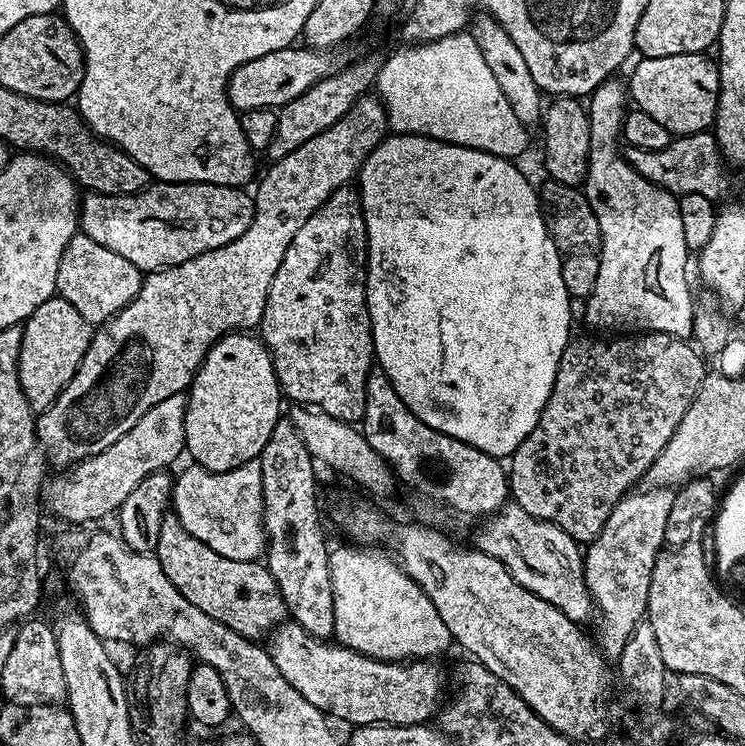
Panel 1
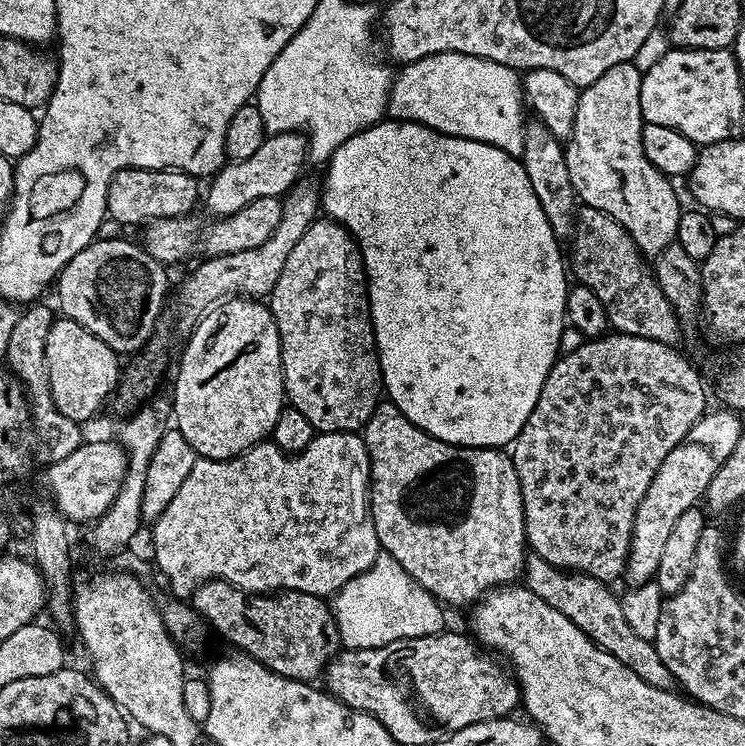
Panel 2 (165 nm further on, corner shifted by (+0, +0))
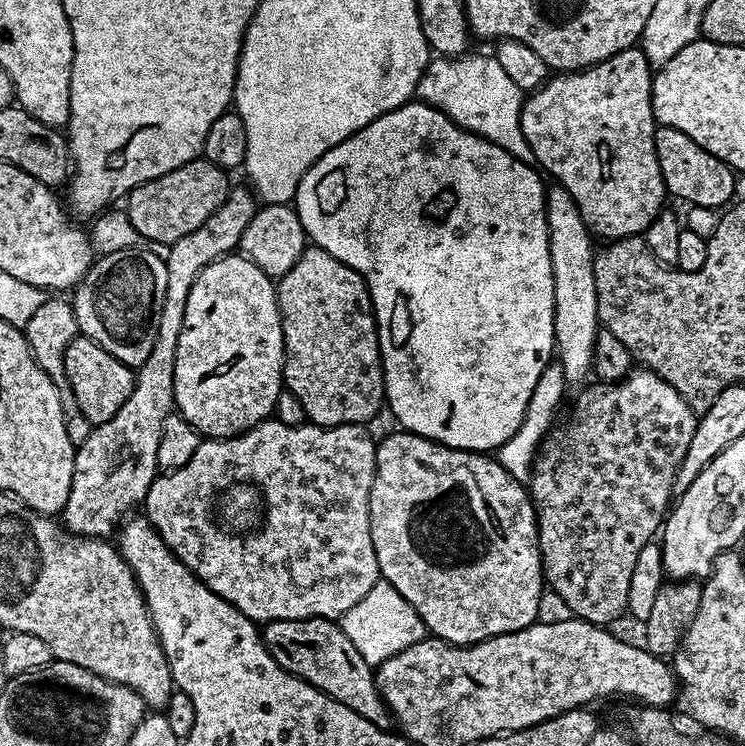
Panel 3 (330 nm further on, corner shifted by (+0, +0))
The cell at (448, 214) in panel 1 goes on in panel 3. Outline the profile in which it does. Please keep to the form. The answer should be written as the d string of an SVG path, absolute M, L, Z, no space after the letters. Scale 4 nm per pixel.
M409 102L374 118L374 122L322 154L302 178L294 207L305 237L315 247L338 258L338 262L362 274L368 283L372 315L376 317L376 333L380 339L380 361L384 364L386 408L392 411L403 431L424 436L447 448L488 454L500 449L516 433L518 426L522 426L534 386L538 386L538 378L542 378L542 370L546 370L553 359L556 347L554 274L550 266L550 242L544 213L545 191L545 177L529 161L514 158L514 154L502 150L502 146L459 128L449 116L423 102Z

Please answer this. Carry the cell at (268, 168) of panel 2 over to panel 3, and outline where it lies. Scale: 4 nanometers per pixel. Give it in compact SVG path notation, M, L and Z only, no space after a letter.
M233 187L222 206L218 206L218 210L214 210L198 230L190 230L190 234L170 245L170 258L164 261L168 271L166 294L162 298L154 350L150 350L150 358L146 358L135 373L136 381L130 390L130 398L122 402L118 414L114 414L110 422L95 425L90 438L76 449L70 498L66 498L62 513L63 527L73 536L111 537L111 532L113 535L121 521L133 511L131 508L135 504L136 507L143 505L150 486L156 480L156 455L158 438L162 438L162 422L166 422L176 403L174 358L178 350L178 334L182 334L186 298L190 298L190 286L194 286L198 274L206 270L210 262L239 249L242 234L246 226L250 226L250 218L254 218L258 207L251 187L243 187Z

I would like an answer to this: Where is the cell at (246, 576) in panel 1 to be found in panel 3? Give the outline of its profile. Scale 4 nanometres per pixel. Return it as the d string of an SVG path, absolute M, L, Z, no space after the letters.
M306 618L305 620L269 620L263 625L264 645L269 654L290 674L302 678L310 686L322 690L330 698L350 706L354 714L362 714L374 726L391 729L394 717L388 711L388 704L380 696L376 687L373 665L358 654L354 642L346 638L336 620Z

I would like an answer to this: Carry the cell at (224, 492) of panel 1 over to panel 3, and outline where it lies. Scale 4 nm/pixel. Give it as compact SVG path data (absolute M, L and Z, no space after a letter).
M275 418L254 426L240 436L230 436L226 440L205 439L194 450L194 458L186 466L175 468L173 472L157 475L150 486L142 505L143 515L147 516L157 534L194 575L214 594L218 594L254 622L269 620L305 620L306 618L326 618L336 620L344 615L350 606L362 602L376 581L381 579L378 558L374 554L374 542L370 538L370 486L376 477L375 439L368 437L367 427L358 424L343 424L333 428L321 428L319 424L305 422L298 426L286 426Z

